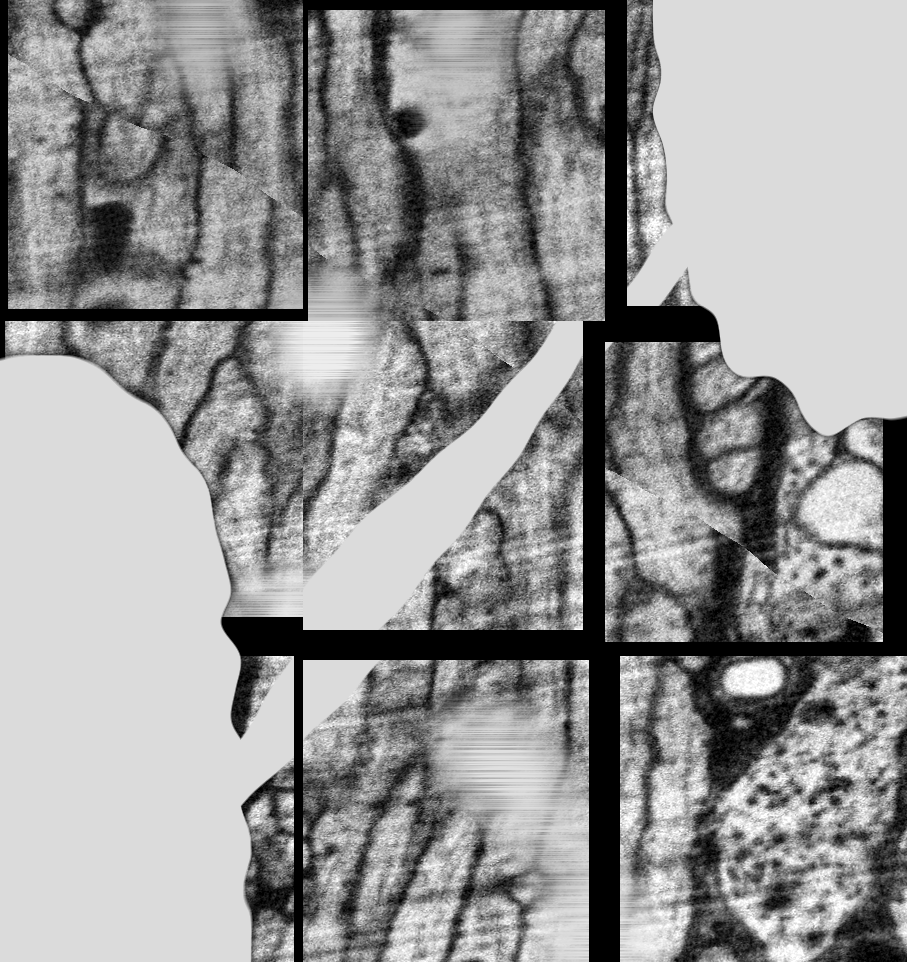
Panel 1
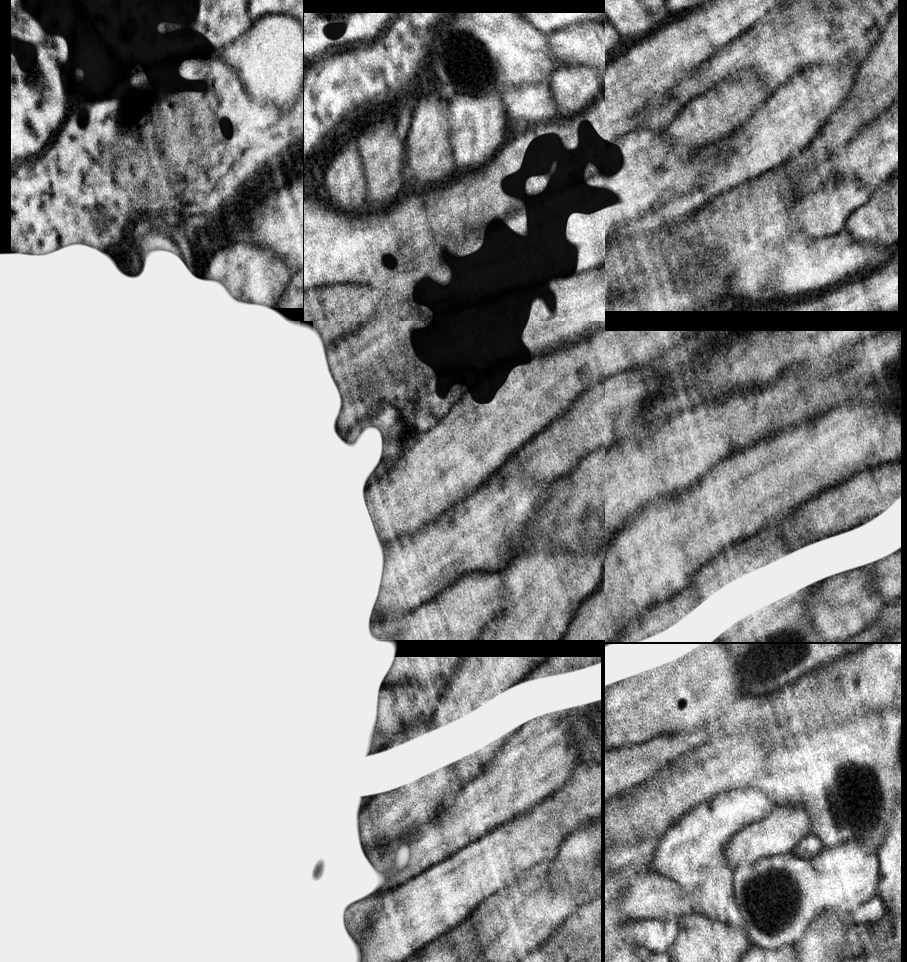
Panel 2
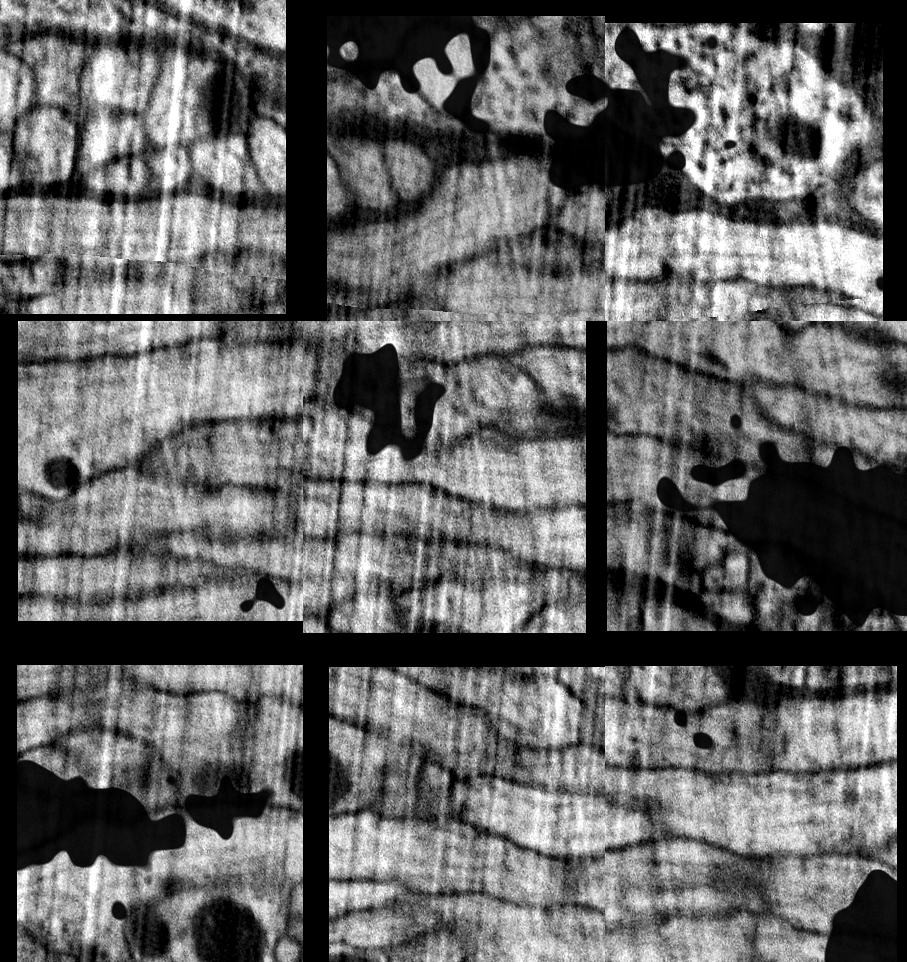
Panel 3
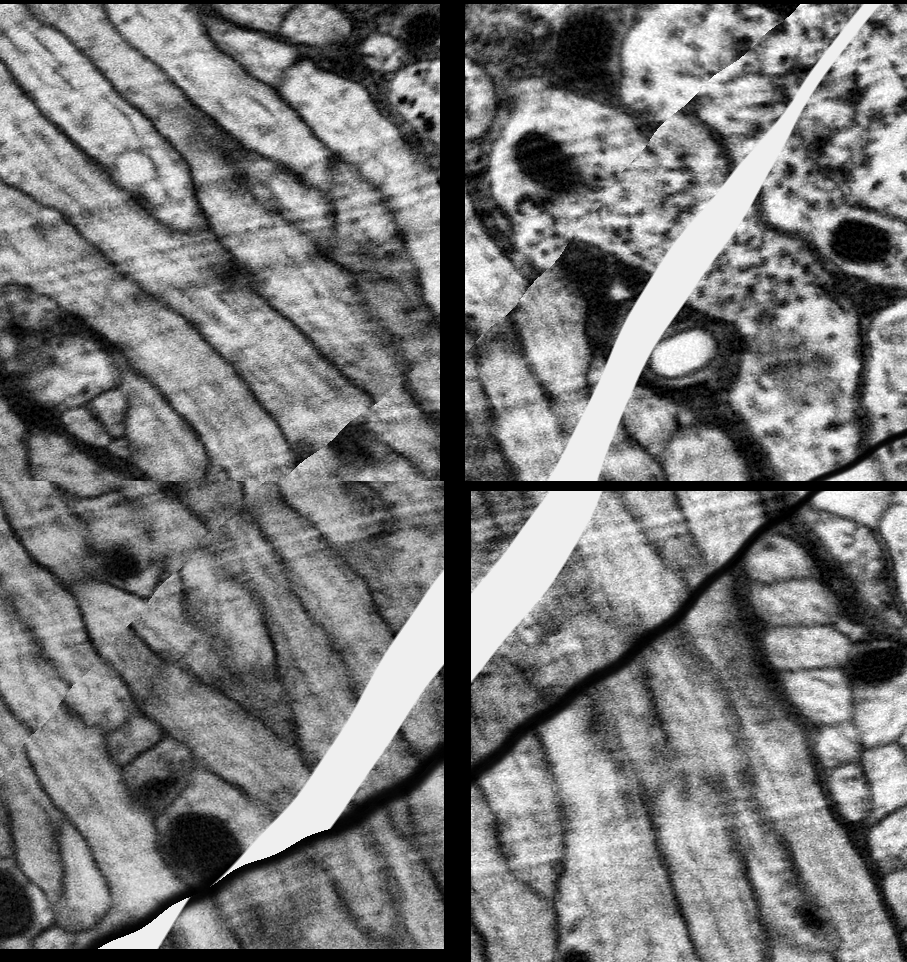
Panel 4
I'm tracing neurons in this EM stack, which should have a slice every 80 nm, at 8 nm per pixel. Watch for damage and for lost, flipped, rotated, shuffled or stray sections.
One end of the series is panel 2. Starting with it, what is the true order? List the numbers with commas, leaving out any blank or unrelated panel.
2, 1, 3, 4

